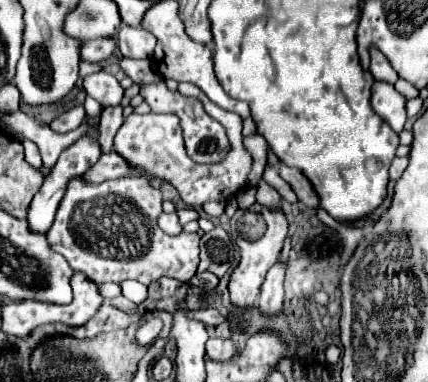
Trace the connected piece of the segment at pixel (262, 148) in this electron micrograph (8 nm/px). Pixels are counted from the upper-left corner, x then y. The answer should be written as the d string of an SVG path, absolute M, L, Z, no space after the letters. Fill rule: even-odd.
M259 135L245 137L245 147L253 155L253 169L249 173L249 185L253 187L261 179L265 163L267 163L267 141L263 137L259 137Z

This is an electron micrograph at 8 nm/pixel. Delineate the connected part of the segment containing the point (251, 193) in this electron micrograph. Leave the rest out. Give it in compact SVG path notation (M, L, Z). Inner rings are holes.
M245 189L245 191L241 192L240 194L237 195L237 202L239 208L243 210L249 209L255 202L255 193L256 189Z

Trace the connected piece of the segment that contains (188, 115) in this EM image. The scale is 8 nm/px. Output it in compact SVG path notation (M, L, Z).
M159 79L157 83L139 85L139 95L143 97L143 101L147 101L147 105L151 107L153 113L173 113L179 117L179 125L181 125L183 137L185 137L185 149L193 161L197 161L197 163L219 163L229 153L231 143L225 135L225 129L215 119L207 117L199 99L185 97L179 91L169 91L163 79Z

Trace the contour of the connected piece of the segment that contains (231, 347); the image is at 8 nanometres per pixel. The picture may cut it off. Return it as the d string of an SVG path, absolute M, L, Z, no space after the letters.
M229 337L209 338L207 341L207 357L209 359L227 361L227 359L231 359L235 355L235 351L237 351L237 347Z

